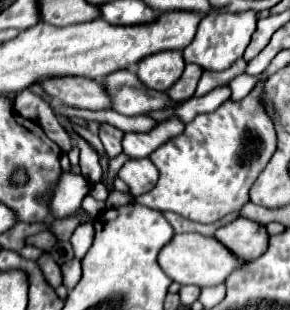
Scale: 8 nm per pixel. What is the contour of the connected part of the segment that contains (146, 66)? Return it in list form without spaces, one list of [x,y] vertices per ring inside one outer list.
[[[169,50],[141,60],[137,66],[137,76],[145,86],[165,92],[171,84],[179,80],[183,68],[185,68],[183,54],[177,50]]]

